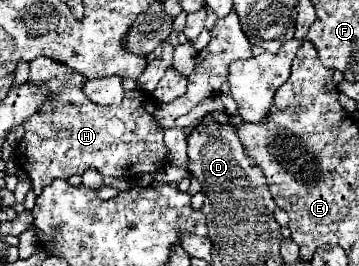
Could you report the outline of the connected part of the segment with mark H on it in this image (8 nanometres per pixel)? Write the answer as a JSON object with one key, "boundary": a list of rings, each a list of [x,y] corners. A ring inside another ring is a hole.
{"boundary":[[[36,58],[30,62],[30,82],[44,84],[52,92],[52,96],[48,96],[48,100],[40,106],[40,112],[30,116],[22,124],[26,134],[16,146],[18,166],[22,166],[22,170],[32,180],[32,192],[36,196],[40,196],[42,188],[48,186],[52,180],[56,180],[56,178],[68,180],[70,176],[82,174],[88,168],[98,170],[102,176],[136,178],[138,170],[140,170],[140,174],[158,172],[168,164],[166,148],[164,148],[164,140],[162,140],[164,134],[158,128],[156,118],[154,118],[156,104],[154,104],[152,96],[148,96],[146,92],[142,92],[142,90],[126,92],[120,106],[98,106],[84,96],[82,88],[86,84],[86,78],[80,76],[80,72],[68,68],[66,64],[56,64],[56,60],[48,60],[48,58]]]}

